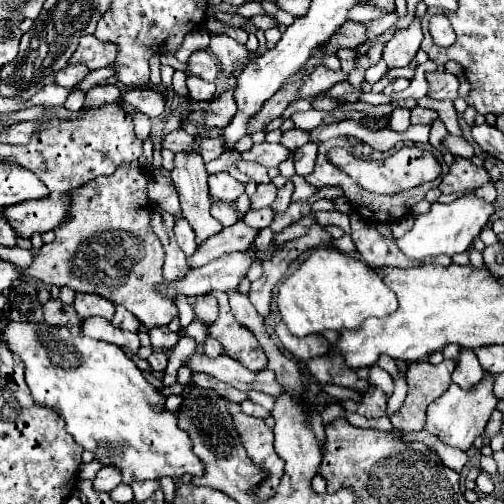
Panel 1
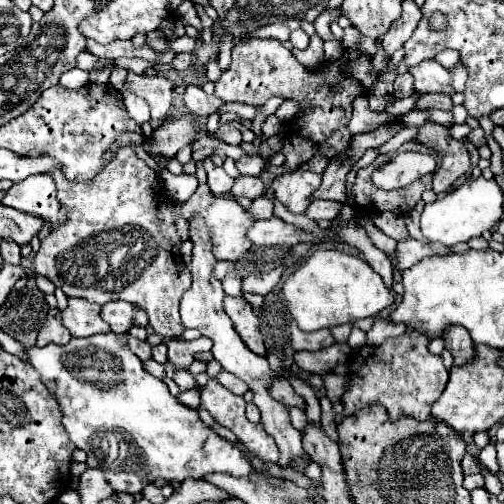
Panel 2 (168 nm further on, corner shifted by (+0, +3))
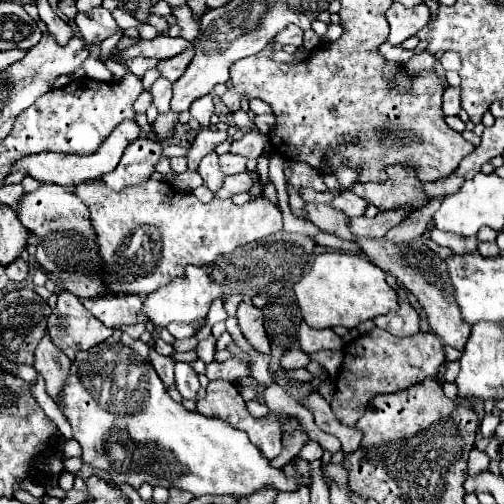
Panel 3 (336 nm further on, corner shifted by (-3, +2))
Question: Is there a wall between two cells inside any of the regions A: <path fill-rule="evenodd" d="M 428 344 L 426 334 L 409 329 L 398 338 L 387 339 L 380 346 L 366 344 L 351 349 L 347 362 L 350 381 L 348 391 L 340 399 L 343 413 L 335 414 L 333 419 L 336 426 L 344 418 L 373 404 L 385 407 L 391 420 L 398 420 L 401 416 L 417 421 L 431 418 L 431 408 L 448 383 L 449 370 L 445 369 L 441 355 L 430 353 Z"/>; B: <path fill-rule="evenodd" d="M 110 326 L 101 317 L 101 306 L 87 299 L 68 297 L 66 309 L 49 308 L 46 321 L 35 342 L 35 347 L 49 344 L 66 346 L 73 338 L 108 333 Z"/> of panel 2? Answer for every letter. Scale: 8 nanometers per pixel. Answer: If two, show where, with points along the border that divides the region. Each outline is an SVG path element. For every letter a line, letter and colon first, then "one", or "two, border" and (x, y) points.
A: one
B: two, border (61, 312), (61, 324), (73, 337)

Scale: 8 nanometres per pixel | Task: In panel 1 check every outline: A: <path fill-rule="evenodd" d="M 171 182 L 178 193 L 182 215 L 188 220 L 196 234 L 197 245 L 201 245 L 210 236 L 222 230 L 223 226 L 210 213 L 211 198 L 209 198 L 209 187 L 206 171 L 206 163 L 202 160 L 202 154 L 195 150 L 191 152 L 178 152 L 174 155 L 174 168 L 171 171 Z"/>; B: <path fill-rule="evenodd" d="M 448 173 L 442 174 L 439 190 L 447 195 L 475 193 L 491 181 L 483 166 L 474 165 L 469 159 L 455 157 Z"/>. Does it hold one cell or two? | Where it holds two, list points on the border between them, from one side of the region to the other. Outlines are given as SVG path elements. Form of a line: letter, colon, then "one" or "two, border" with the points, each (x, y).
A: one
B: one

